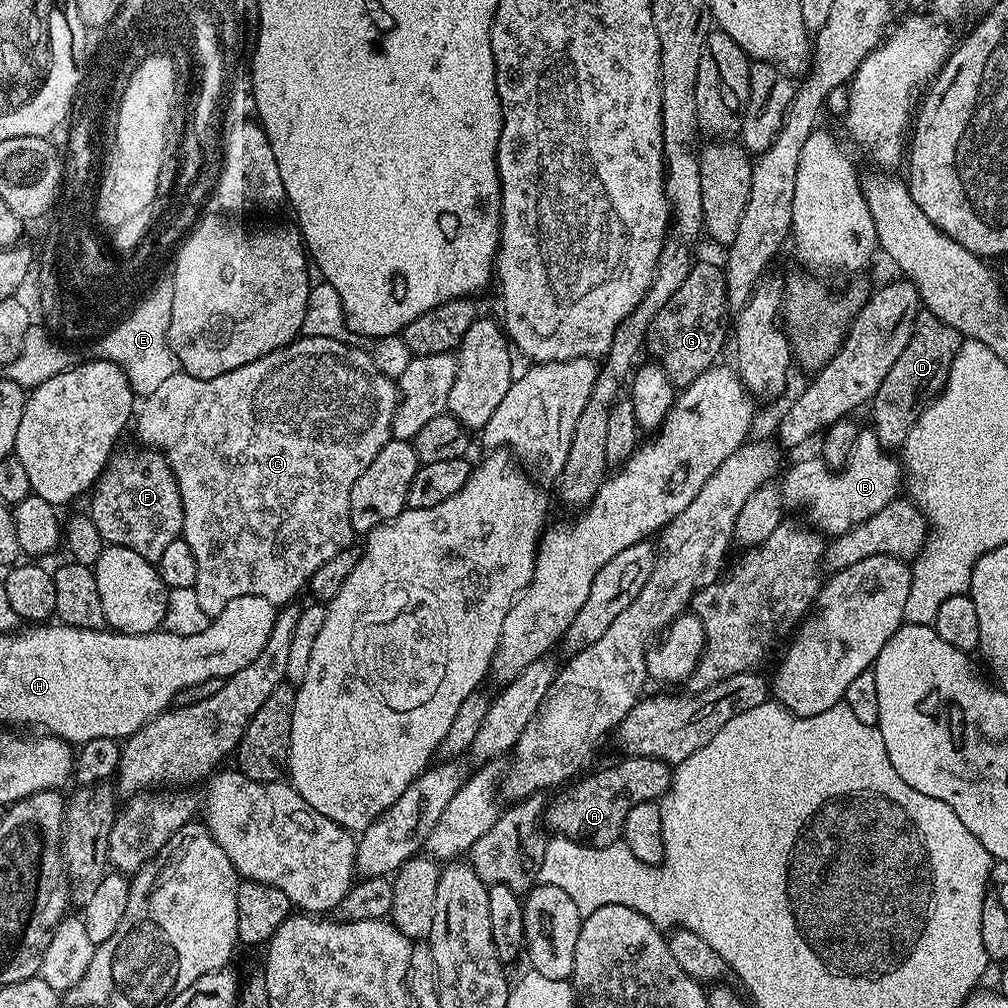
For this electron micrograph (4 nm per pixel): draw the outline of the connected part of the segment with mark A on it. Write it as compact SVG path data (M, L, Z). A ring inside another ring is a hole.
M645 756L620 758L613 768L604 768L585 780L577 779L564 790L569 792L562 793L553 804L551 801L547 805L543 823L549 833L552 831L552 834L573 840L575 844L583 844L586 848L605 848L623 837L626 814L630 814L638 802L659 801L664 797L672 787L672 773L673 769L663 760Z

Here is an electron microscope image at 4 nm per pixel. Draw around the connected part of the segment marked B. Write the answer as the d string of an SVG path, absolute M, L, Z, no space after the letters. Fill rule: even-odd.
M867 430L857 431L856 441L850 450L850 458L845 462L844 467L839 470L833 470L819 458L813 460L800 460L788 473L785 471L784 484L779 485L781 497L789 509L808 508L807 523L815 531L828 538L835 538L846 534L854 526L866 522L868 518L874 518L878 510L890 506L892 500L897 499L902 492L902 464L899 459L896 460L891 451L878 442L875 431Z

